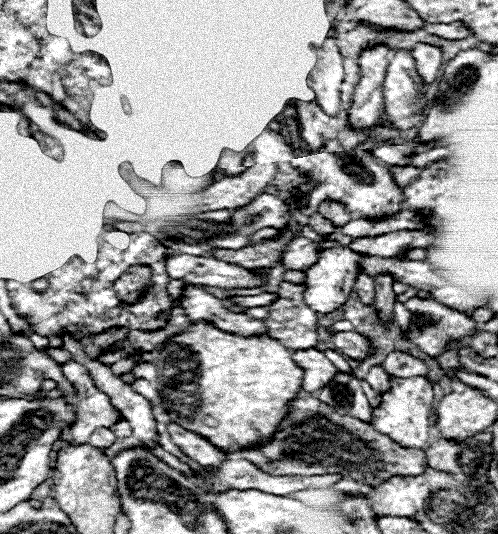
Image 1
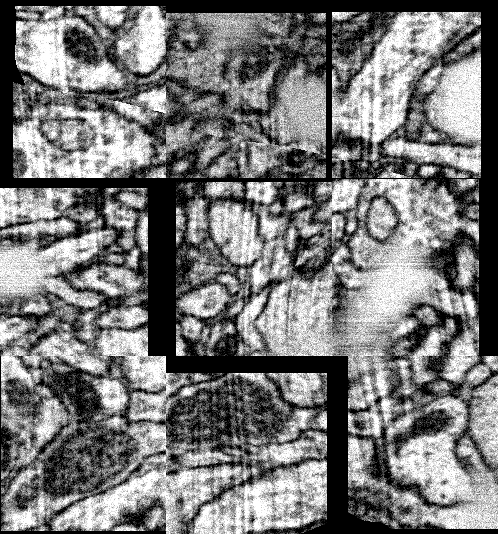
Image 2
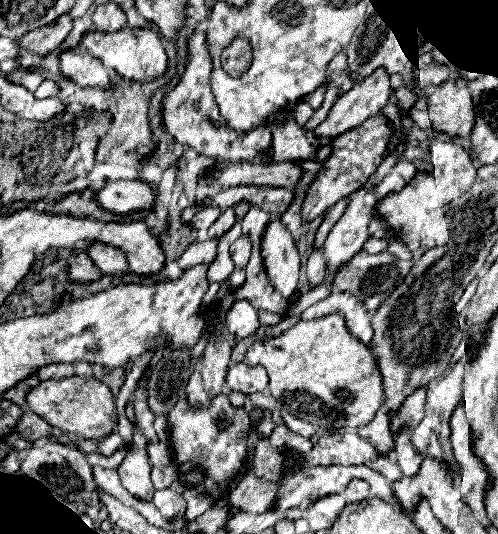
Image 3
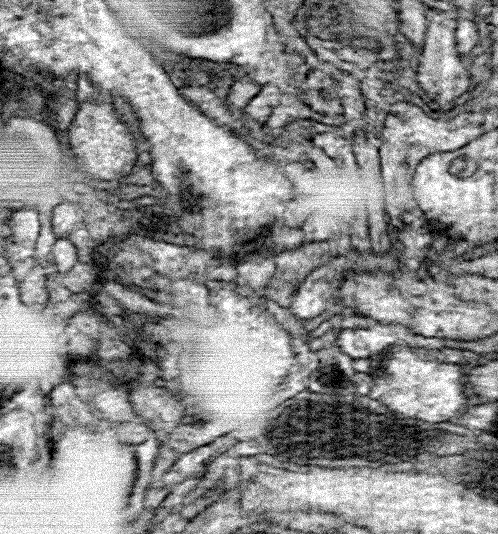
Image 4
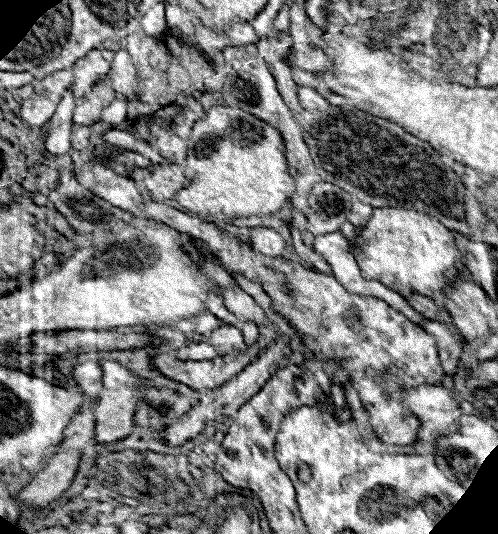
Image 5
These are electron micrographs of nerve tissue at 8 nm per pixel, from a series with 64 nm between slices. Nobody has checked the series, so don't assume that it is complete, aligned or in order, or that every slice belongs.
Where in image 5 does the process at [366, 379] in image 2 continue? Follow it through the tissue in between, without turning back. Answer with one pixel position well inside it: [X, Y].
[312, 100]

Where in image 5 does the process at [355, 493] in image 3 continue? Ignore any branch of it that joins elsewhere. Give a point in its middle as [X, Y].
[241, 35]

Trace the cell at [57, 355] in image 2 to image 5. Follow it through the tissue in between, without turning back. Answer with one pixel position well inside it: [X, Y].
[474, 314]

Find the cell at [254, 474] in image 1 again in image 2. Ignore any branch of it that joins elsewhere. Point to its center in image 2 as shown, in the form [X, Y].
[366, 424]

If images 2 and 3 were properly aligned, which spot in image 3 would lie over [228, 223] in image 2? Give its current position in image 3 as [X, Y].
[274, 235]

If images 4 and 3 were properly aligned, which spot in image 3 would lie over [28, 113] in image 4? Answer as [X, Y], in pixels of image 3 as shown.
[21, 450]

